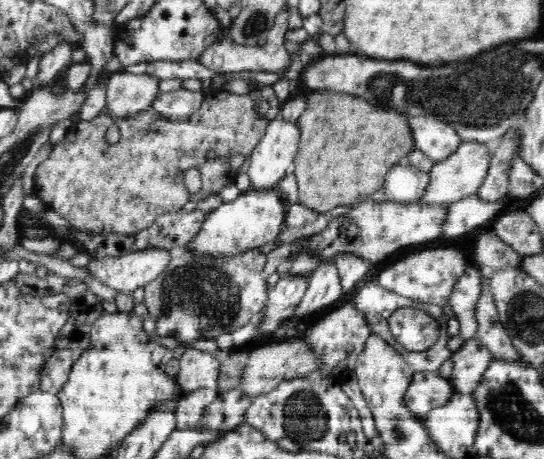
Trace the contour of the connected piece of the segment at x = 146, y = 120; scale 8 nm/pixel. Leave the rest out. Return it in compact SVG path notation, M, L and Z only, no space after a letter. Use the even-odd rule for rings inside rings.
M212 89L211 91L205 92L202 109L194 113L190 119L186 119L183 122L172 122L168 119L164 119L154 109L140 111L132 116L129 116L128 118L114 118L114 116L112 116L112 112L108 110L108 106L105 106L104 109L102 109L102 111L100 111L100 113L98 113L94 119L92 119L92 121L79 121L73 123L73 125L66 132L62 141L51 145L50 156L41 162L35 170L35 176L33 179L33 193L40 196L40 199L46 205L46 209L56 211L56 213L62 215L62 217L64 217L64 219L66 219L78 231L94 233L95 235L110 233L122 236L132 236L140 233L140 231L143 231L144 229L149 229L154 221L156 221L157 216L163 216L167 213L180 211L182 210L182 207L188 203L188 201L195 199L201 200L202 198L206 198L211 194L218 194L223 187L226 187L226 185L234 184L236 171L232 166L230 166L230 164L228 164L228 157L232 157L232 155L236 154L250 156L254 147L258 145L260 138L264 137L265 126L268 125L268 123L269 121L262 118L262 114L254 109L254 101L250 98L250 96L248 96L248 94L238 94L236 91L230 93L225 89ZM112 125L116 125L116 127L118 127L121 135L119 141L113 145L108 144L108 141L106 141L106 131L108 131ZM208 151L215 151L219 155L219 158L210 159L204 157ZM194 167L199 170L199 173L201 173L202 182L201 190L196 195L188 191L186 185L184 184L184 180L182 180L184 171L194 169Z

